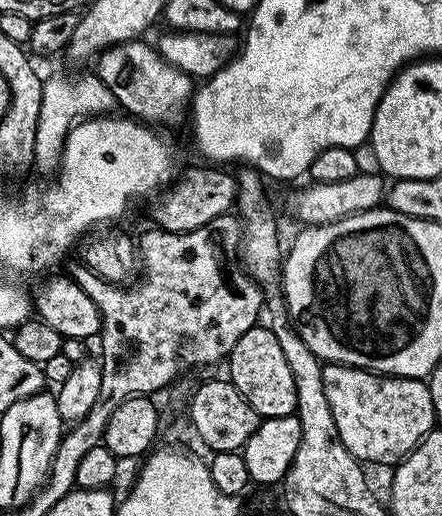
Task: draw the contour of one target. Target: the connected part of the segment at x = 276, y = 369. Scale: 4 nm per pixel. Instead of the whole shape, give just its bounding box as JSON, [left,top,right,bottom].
[228,326,297,418]

